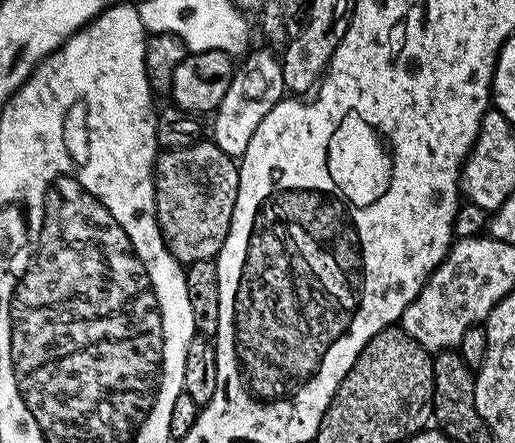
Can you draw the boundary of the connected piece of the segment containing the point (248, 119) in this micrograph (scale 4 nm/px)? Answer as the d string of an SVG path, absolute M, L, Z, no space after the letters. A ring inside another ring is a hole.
M253 49L234 71L232 82L229 83L228 91L221 99L220 106L213 113L212 142L220 146L226 154L235 160L241 158L248 148L248 143L256 132L264 115L272 106L281 101L286 94L283 82L282 63L279 57L271 49ZM256 50L256 51L255 51Z

